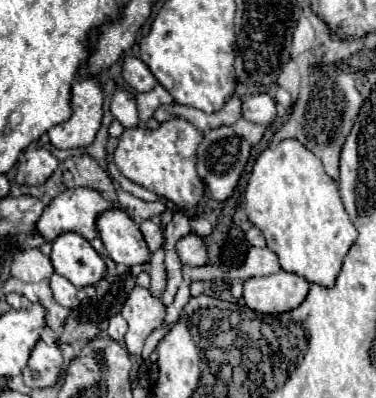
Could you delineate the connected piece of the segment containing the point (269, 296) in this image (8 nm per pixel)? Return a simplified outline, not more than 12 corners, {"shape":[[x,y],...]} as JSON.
{"shape":[[278,271],[244,281],[244,303],[260,313],[286,313],[310,283]]}

